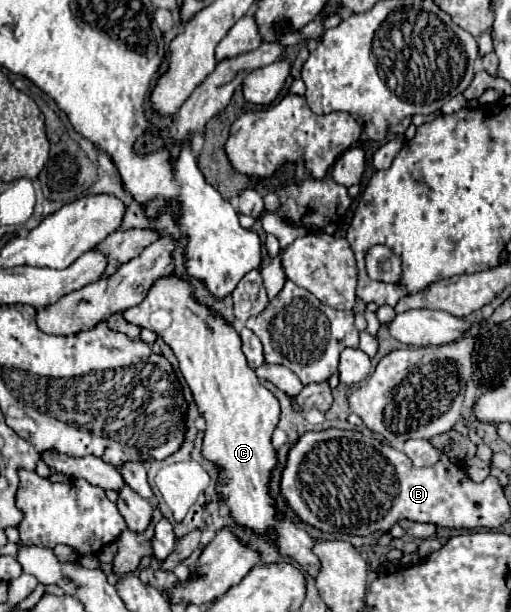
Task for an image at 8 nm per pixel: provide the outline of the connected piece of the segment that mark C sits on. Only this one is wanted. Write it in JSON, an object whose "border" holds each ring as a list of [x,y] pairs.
{"border":[[[174,276],[156,280],[144,302],[128,308],[122,316],[130,324],[154,330],[178,358],[180,372],[194,396],[198,412],[206,420],[202,456],[220,468],[216,492],[228,506],[234,522],[254,534],[268,536],[280,556],[292,558],[316,578],[320,560],[312,552],[314,540],[290,516],[278,512],[270,494],[272,470],[278,464],[272,432],[280,418],[280,404],[270,390],[258,384],[254,370],[246,364],[238,332],[222,318],[210,316],[206,306],[194,302],[192,286]]]}

